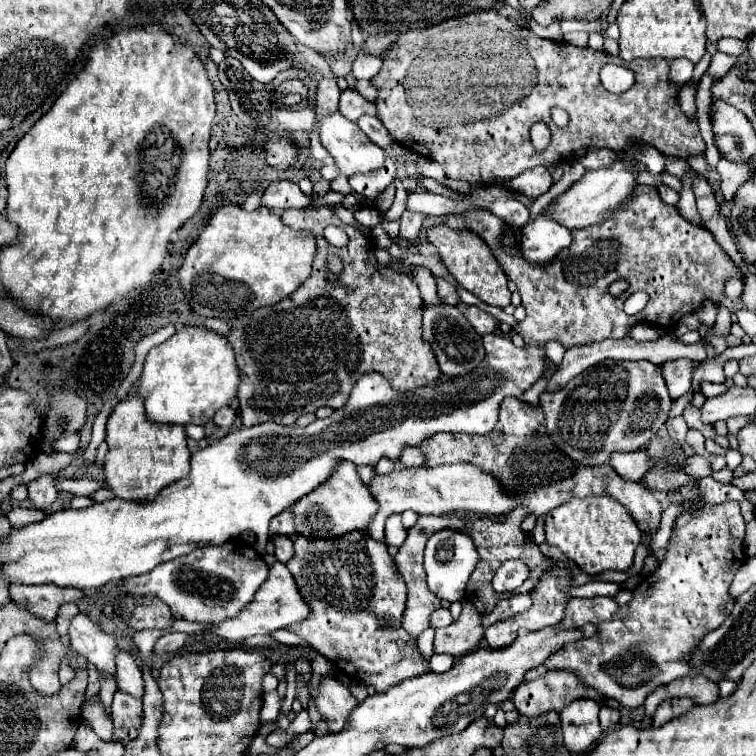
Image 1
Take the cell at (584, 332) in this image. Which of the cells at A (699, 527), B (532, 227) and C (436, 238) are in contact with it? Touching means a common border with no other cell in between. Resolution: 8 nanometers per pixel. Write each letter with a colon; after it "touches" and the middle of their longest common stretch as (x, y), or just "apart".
A: apart
B: touches (551, 258)
C: touches (491, 252)

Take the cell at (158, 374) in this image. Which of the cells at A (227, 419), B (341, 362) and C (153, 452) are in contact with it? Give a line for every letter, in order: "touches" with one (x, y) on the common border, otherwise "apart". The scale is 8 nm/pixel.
A: touches (221, 408)
B: touches (237, 365)
C: touches (146, 412)

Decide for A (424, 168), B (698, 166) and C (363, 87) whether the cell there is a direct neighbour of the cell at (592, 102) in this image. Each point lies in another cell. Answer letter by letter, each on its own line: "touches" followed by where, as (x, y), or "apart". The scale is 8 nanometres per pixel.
A: touches (434, 160)
B: touches (694, 154)
C: touches (376, 90)

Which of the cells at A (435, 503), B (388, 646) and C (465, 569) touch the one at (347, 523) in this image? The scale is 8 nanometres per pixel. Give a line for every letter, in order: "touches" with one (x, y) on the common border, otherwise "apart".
A: touches (376, 504)
B: touches (331, 536)
C: apart

